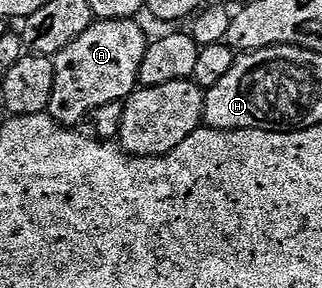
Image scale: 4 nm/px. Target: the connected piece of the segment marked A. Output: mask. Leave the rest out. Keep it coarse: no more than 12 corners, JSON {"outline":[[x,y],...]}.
{"outline":[[97,19],[52,56],[48,114],[78,126],[129,98],[151,42]]}

